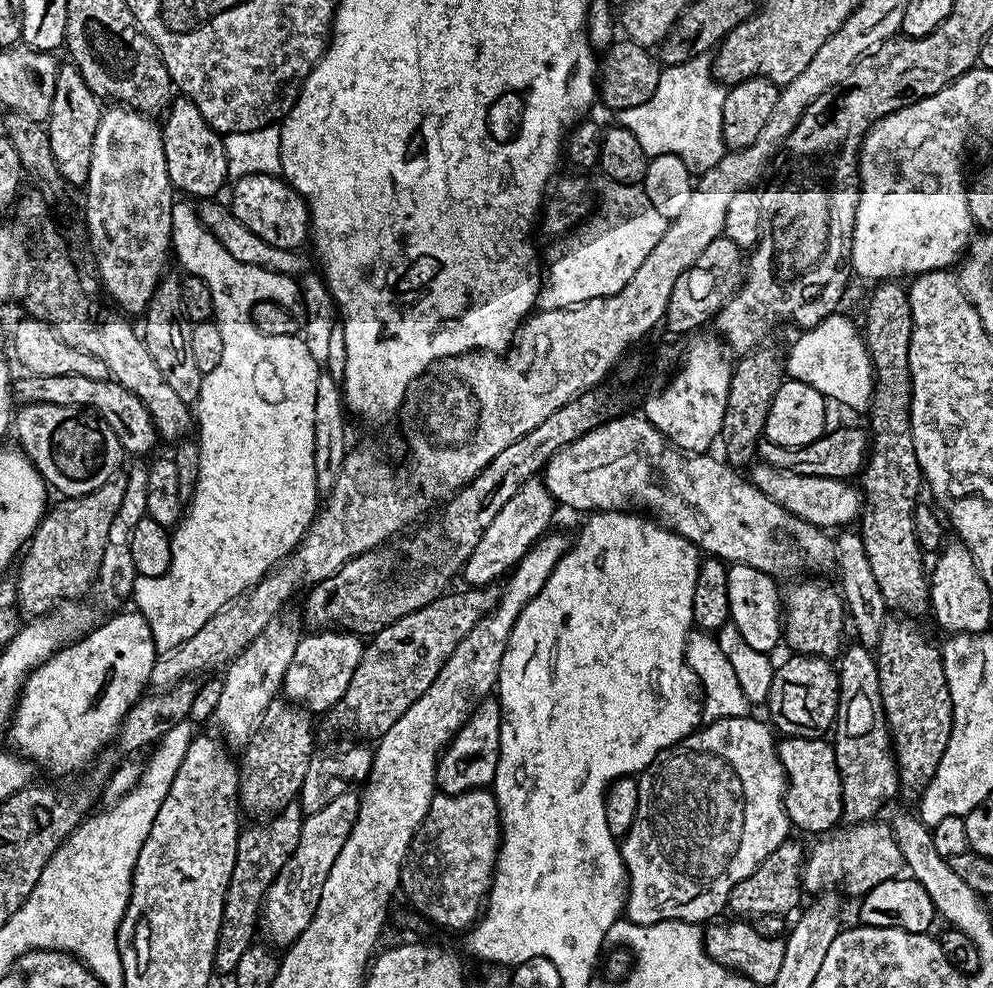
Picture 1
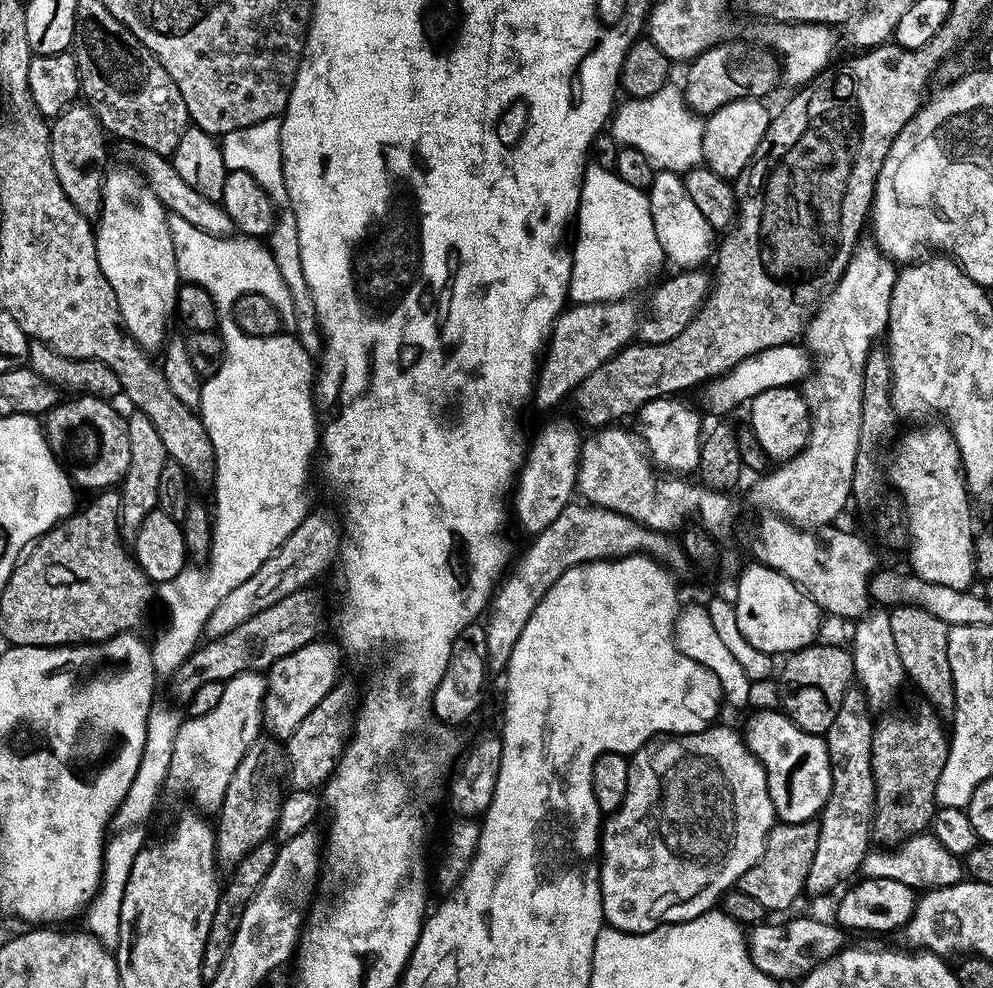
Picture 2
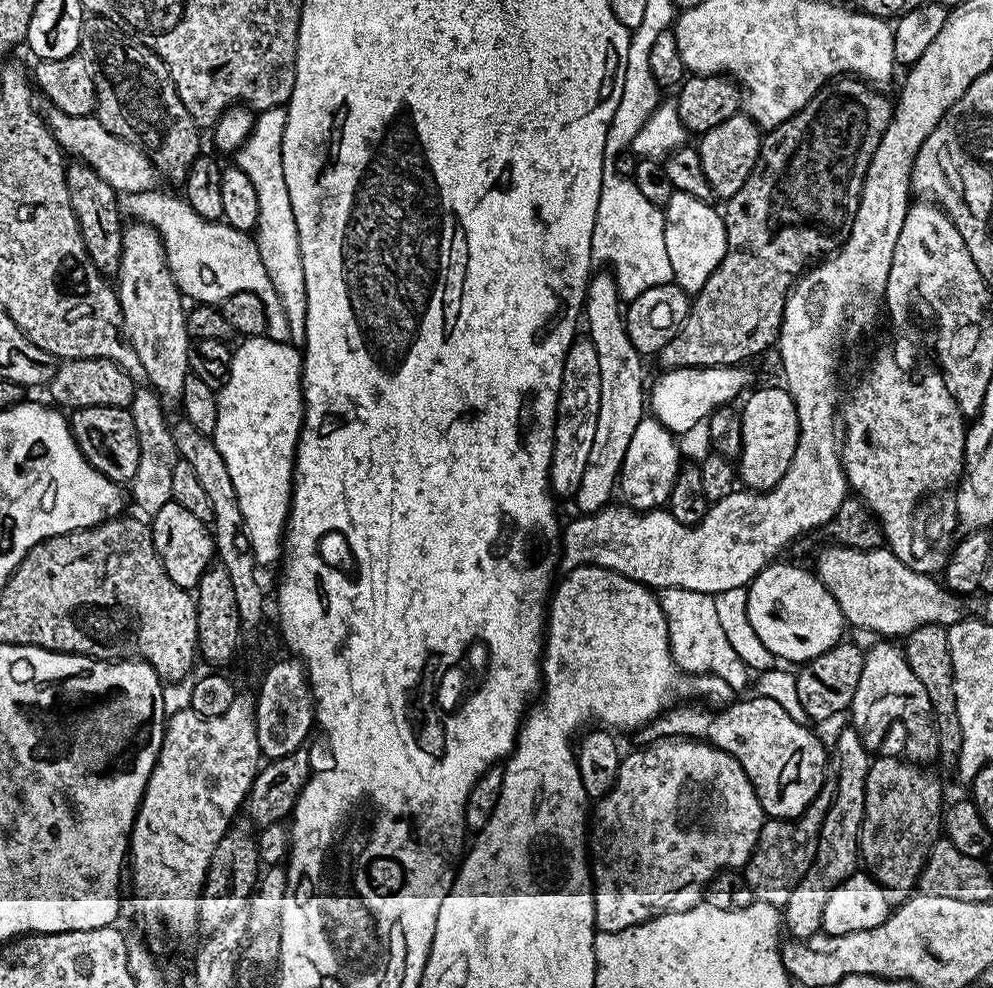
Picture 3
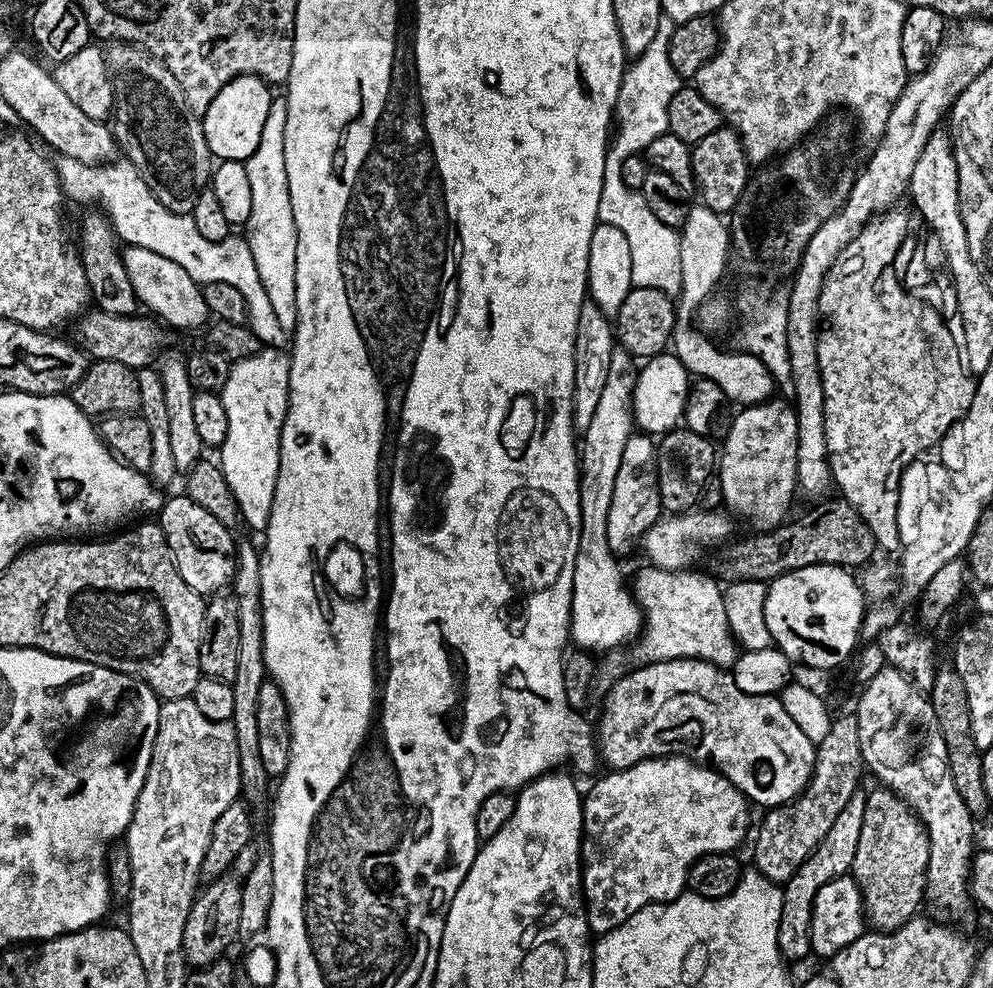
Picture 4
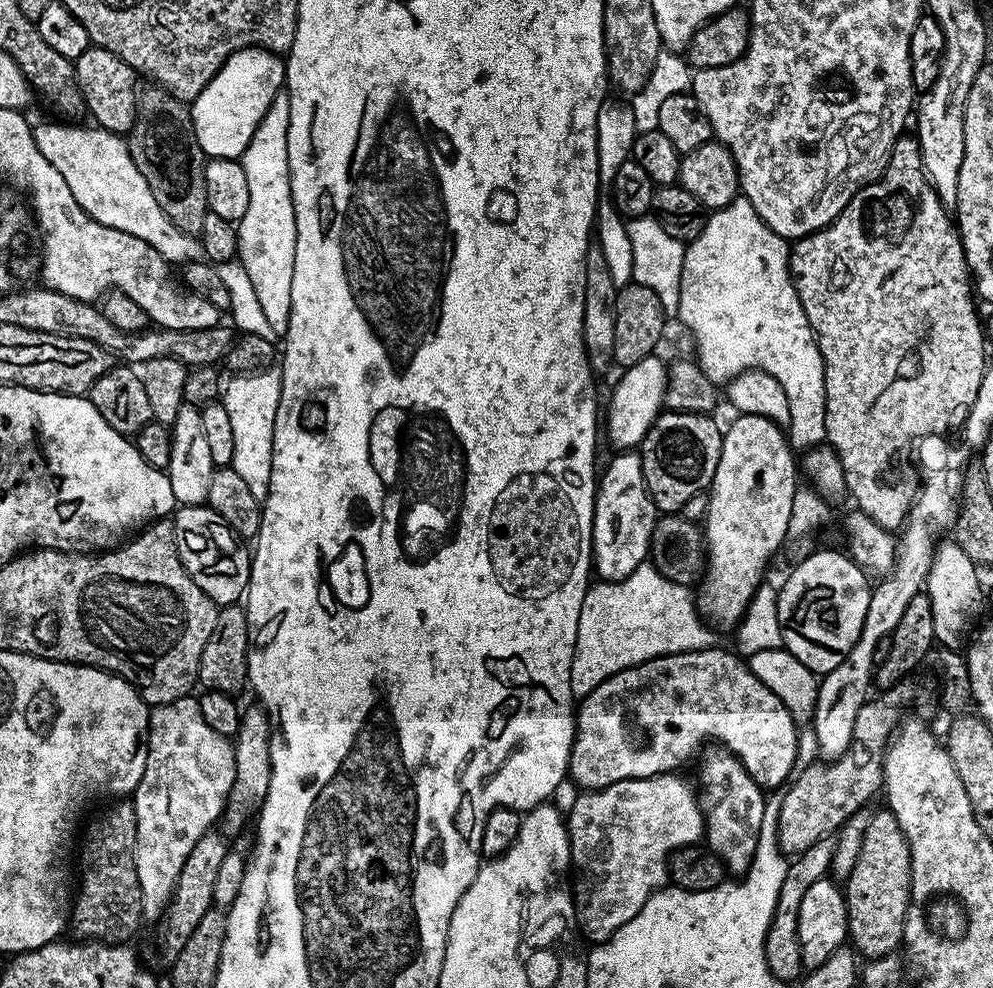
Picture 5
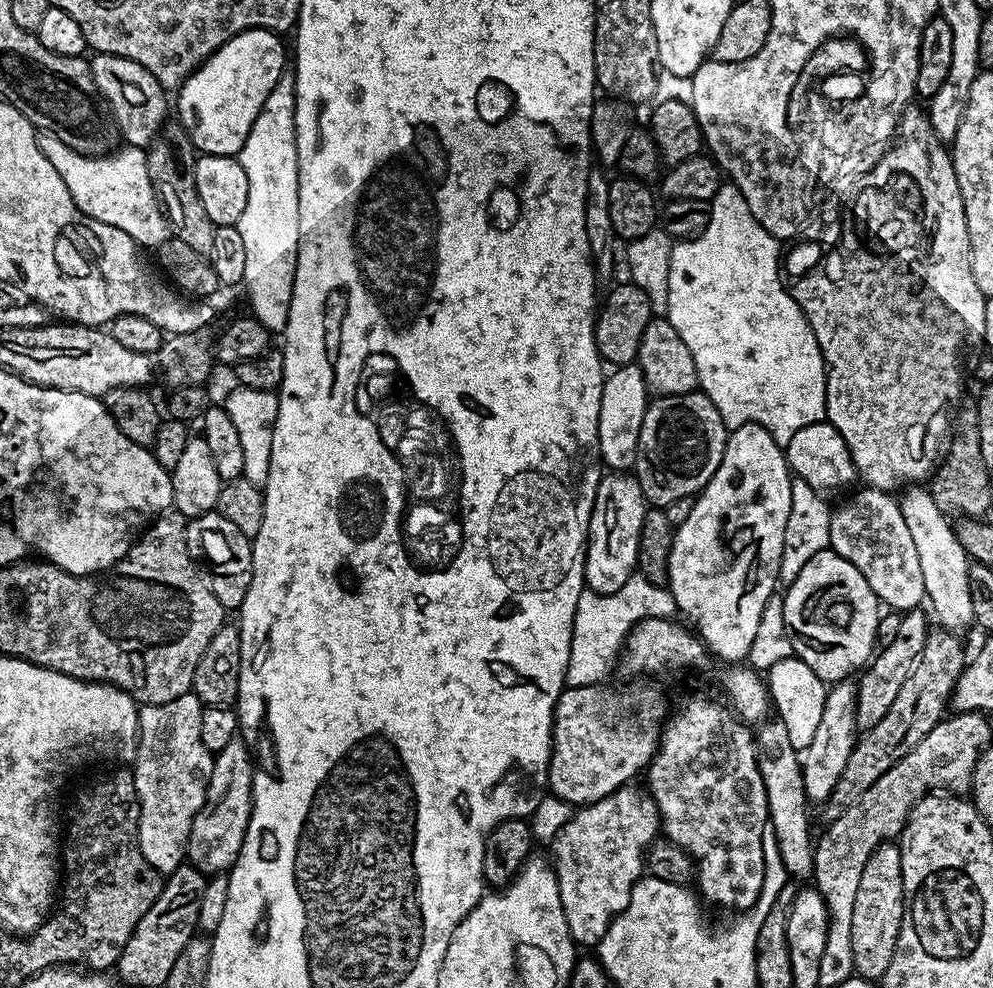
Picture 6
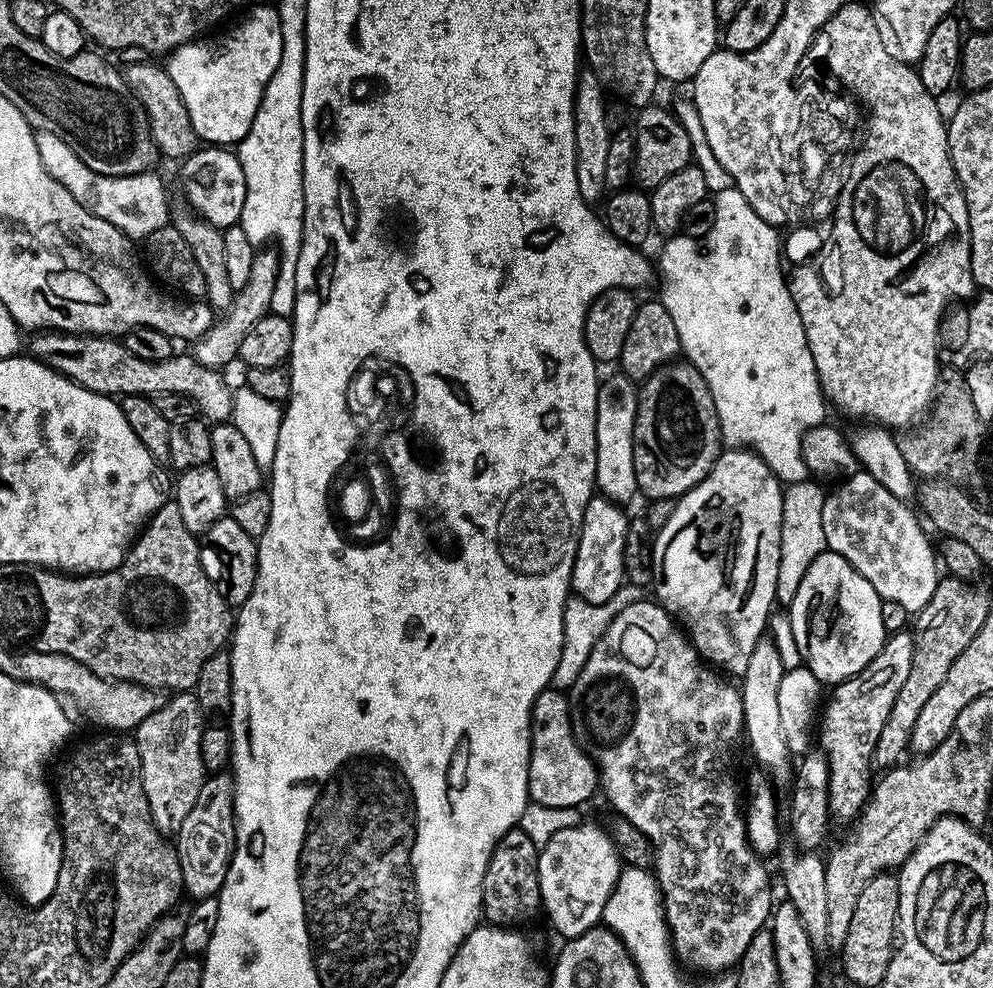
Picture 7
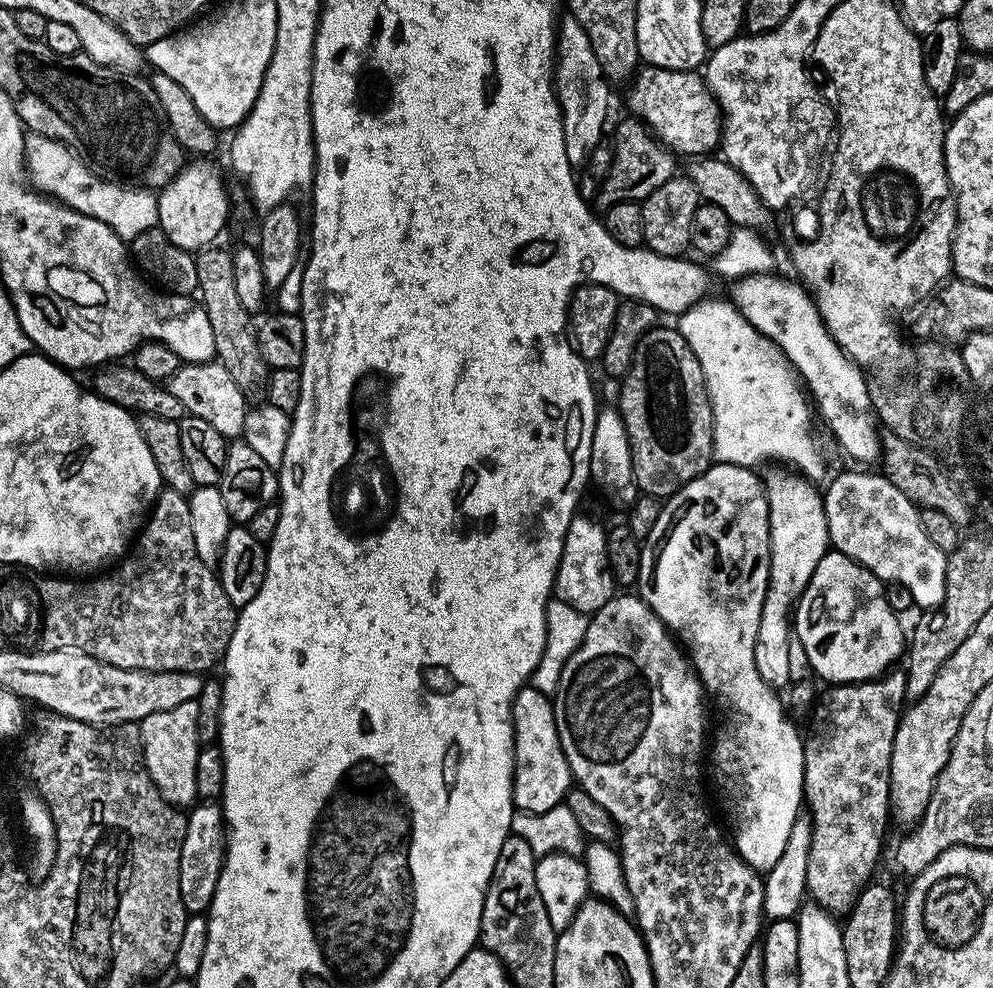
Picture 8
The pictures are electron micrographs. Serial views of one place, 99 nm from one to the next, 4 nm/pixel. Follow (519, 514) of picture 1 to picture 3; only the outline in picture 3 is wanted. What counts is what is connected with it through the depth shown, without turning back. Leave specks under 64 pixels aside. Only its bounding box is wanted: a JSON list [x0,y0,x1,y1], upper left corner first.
[548,338,602,497]

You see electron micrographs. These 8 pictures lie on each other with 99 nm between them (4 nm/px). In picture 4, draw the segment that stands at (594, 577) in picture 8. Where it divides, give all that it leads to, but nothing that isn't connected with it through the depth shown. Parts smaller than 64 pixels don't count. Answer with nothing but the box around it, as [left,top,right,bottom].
[606,434,661,554]

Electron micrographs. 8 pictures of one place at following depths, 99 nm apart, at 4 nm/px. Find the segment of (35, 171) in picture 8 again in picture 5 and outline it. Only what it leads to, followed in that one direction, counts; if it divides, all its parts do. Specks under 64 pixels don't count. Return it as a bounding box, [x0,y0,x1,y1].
[32,123,201,266]

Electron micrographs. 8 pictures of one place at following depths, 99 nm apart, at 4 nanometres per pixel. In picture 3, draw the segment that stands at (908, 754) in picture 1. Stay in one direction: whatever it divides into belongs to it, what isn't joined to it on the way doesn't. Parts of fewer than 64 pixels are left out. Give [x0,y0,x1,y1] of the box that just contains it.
[859,756,946,894]

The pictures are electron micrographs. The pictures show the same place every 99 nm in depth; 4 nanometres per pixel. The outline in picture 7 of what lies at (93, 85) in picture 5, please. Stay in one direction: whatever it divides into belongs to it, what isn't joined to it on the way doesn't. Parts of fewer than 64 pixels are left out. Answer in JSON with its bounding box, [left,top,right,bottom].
[123,62,198,162]

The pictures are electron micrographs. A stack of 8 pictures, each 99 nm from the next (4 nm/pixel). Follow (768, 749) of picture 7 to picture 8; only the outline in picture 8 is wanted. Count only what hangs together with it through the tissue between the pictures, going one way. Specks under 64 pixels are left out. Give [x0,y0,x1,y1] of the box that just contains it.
[755,466,830,689]

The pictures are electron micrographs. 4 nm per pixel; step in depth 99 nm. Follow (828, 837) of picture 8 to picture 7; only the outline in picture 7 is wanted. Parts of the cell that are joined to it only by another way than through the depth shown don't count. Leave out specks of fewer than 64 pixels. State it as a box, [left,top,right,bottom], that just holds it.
[818,632,913,821]

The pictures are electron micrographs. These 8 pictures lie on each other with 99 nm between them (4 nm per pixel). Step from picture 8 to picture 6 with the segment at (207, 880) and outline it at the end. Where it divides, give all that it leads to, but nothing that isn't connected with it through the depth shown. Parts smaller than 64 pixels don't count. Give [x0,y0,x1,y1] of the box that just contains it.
[186,739,253,873]

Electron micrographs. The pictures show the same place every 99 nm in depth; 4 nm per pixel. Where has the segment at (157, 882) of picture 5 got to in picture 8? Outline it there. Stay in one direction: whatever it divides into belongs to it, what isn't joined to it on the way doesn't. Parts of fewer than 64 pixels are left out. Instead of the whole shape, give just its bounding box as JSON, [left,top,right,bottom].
[139,700,201,805]

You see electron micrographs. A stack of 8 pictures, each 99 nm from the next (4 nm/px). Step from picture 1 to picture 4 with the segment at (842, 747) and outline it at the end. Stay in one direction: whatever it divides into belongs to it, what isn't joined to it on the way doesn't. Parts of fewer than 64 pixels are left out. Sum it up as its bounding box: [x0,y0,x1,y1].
[778,790,866,962]

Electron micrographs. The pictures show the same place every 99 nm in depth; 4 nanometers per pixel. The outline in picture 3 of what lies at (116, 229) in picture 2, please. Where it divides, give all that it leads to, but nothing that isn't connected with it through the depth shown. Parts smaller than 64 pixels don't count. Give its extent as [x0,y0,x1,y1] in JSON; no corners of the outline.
[114,222,190,401]

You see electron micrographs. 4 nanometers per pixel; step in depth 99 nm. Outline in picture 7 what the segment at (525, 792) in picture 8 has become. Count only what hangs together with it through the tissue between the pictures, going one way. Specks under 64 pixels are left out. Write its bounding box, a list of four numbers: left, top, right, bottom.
[528,686,600,809]

